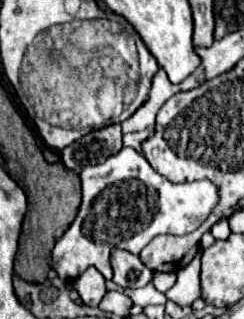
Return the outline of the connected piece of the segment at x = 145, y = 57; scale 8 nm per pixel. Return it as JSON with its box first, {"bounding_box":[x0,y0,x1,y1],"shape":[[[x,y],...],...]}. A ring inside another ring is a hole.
{"bounding_box":[123,38,159,120],"shape":[[[141,38],[135,40],[137,42],[137,50],[139,50],[139,62],[141,62],[141,80],[139,80],[139,92],[137,92],[137,98],[123,110],[123,120],[127,116],[131,116],[145,100],[147,100],[147,94],[149,94],[149,88],[151,88],[151,78],[157,74],[159,70],[159,64],[157,60],[151,56],[151,52],[147,50],[147,46],[143,44]]]}

